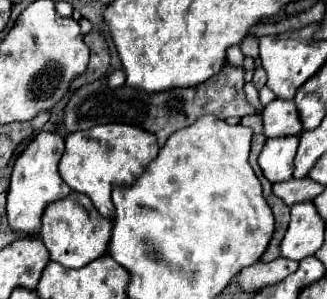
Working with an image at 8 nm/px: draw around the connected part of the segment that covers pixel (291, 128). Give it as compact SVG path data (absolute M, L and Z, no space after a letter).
M274 99L262 111L264 119L264 135L266 137L286 137L286 135L300 135L300 113L296 111L294 101Z

